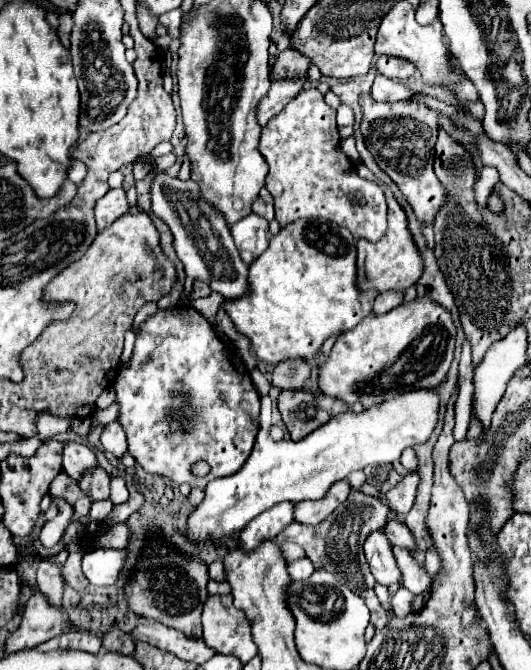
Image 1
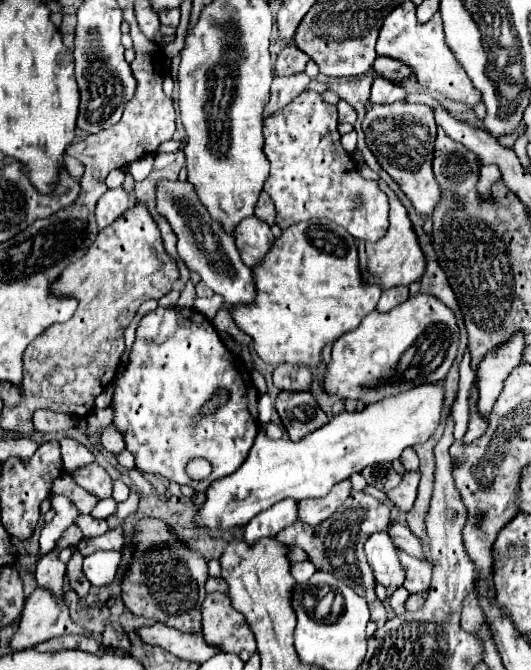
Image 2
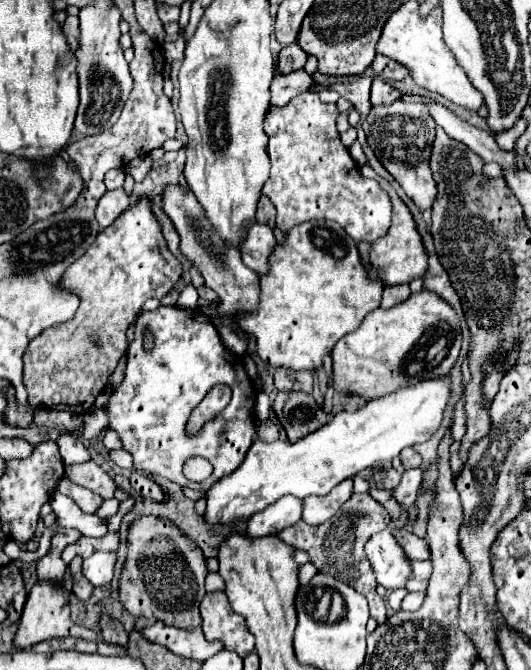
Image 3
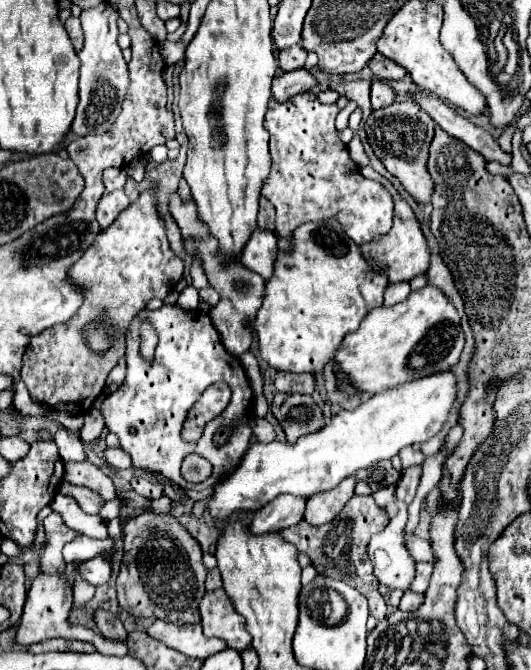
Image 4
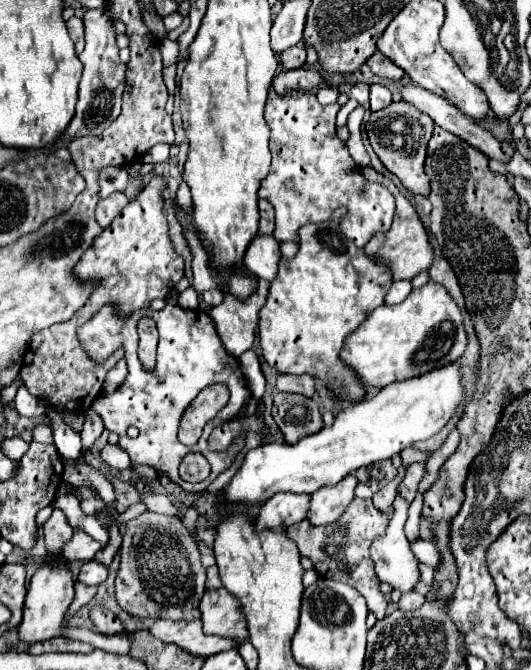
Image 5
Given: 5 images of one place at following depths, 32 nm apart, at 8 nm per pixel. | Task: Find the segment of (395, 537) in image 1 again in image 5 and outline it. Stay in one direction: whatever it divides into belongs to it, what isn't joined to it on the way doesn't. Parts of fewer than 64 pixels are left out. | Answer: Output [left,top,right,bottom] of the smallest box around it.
[412,540,440,572]

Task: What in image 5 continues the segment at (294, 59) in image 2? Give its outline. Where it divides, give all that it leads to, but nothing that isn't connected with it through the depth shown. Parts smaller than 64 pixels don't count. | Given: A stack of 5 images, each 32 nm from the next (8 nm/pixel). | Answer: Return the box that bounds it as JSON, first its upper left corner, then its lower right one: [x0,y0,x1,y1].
[280,46,306,70]

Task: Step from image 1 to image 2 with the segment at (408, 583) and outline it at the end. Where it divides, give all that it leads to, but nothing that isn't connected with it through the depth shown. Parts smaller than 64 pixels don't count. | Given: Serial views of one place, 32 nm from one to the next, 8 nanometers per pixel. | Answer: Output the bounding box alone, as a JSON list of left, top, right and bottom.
[400,552,432,592]

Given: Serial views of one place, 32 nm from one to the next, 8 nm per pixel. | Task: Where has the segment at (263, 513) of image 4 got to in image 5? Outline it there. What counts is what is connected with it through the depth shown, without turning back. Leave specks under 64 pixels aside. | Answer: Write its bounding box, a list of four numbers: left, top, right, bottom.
[256,492,312,530]

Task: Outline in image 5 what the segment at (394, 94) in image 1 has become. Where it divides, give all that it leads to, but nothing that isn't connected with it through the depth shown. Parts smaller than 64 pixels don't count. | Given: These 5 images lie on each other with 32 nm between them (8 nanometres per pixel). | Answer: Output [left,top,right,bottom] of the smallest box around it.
[370,84,392,112]

